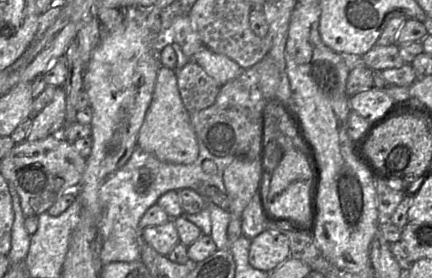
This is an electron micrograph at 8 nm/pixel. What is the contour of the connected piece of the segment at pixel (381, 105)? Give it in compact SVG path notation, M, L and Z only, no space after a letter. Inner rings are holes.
M371 87L349 98L351 112L356 112L369 124L385 113L389 106L395 102L382 89Z

